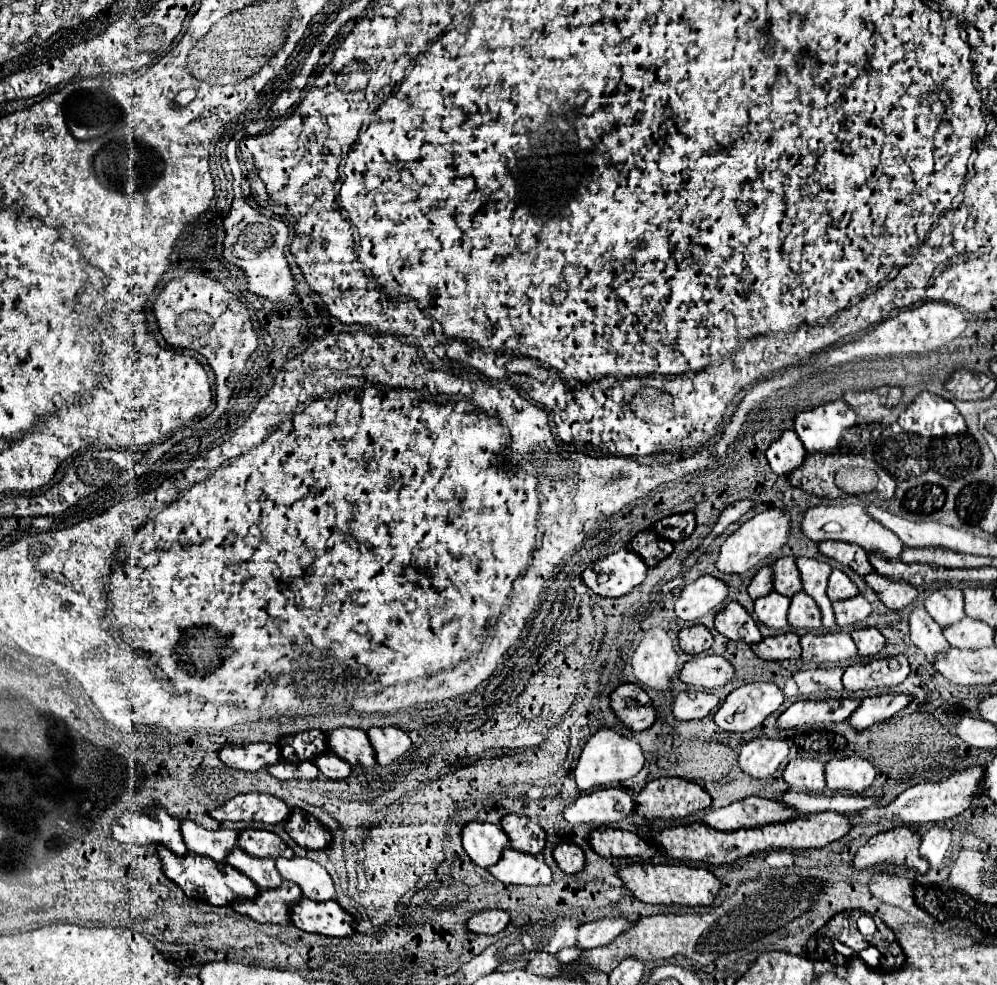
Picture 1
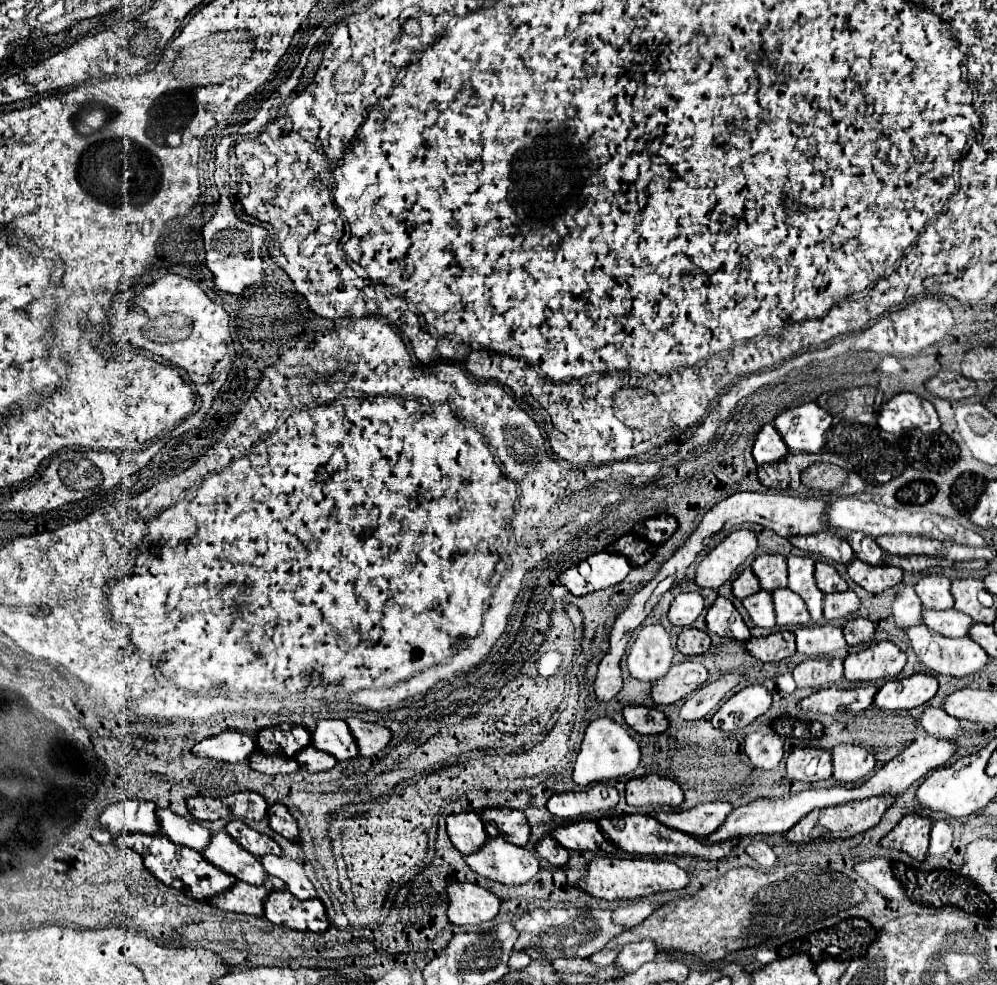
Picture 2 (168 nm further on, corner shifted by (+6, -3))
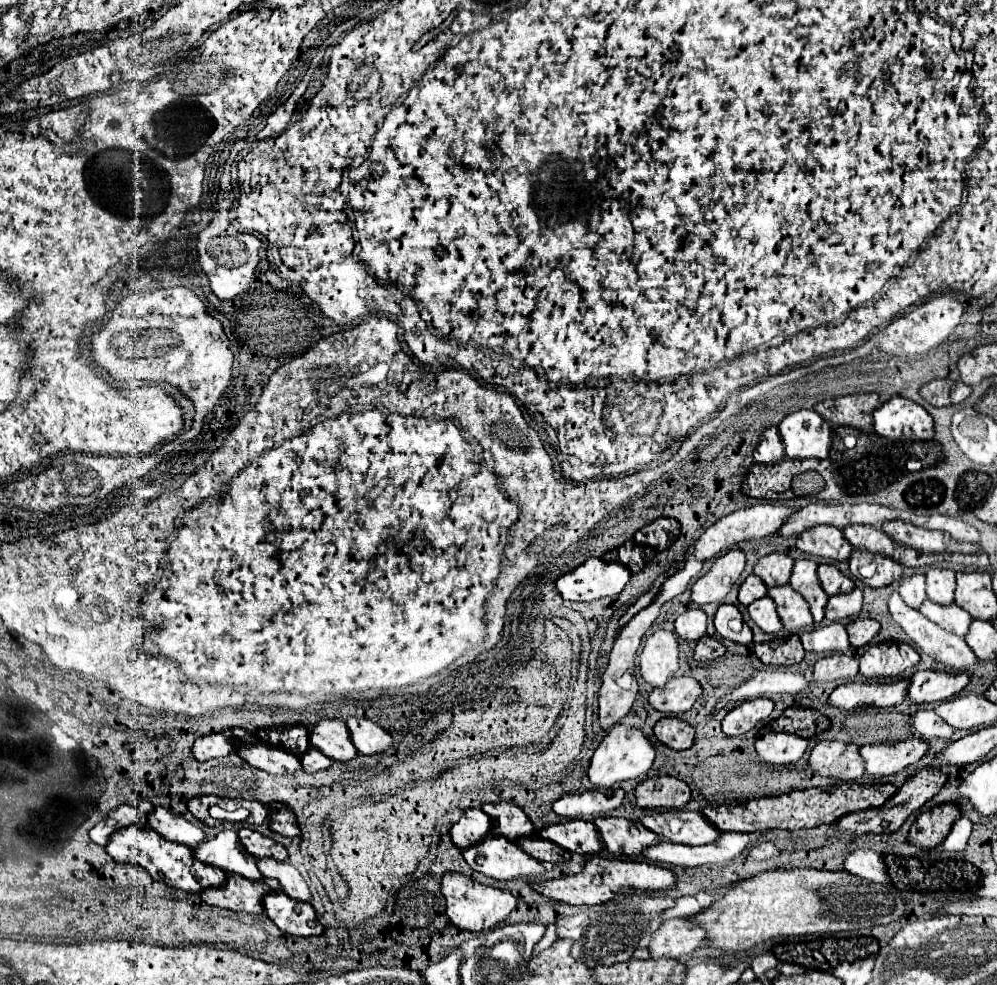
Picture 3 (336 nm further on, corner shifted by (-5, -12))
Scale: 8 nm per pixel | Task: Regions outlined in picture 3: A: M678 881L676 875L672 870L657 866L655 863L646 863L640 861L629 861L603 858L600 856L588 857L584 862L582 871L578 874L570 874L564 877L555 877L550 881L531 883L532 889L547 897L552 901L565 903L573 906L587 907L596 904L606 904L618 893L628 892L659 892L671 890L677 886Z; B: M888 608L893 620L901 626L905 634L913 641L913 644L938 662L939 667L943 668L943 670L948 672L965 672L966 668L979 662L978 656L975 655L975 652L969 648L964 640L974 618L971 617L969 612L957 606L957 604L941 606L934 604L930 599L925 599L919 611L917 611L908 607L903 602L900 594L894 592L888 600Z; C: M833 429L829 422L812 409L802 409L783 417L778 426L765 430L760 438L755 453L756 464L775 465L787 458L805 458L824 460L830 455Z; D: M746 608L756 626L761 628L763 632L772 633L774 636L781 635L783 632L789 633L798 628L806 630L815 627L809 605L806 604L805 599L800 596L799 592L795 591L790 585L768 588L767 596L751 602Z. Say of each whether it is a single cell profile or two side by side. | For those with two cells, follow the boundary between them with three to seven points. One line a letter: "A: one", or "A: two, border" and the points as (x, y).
A: one
B: two, border (918, 611), (945, 630), (951, 631), (963, 639)
C: two, border (776, 426), (778, 436), (784, 447), (784, 454), (787, 457)
D: two, border (768, 594), (775, 605), (776, 614), (785, 631)

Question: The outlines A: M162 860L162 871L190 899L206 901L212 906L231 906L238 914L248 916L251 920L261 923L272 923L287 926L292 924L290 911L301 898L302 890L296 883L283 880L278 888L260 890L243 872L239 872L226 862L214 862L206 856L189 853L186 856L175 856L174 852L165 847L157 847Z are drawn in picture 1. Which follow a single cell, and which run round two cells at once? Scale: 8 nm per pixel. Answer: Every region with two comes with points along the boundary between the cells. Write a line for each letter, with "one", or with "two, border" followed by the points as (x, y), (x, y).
A: two, border (261, 890), (252, 899), (240, 899), (230, 905)

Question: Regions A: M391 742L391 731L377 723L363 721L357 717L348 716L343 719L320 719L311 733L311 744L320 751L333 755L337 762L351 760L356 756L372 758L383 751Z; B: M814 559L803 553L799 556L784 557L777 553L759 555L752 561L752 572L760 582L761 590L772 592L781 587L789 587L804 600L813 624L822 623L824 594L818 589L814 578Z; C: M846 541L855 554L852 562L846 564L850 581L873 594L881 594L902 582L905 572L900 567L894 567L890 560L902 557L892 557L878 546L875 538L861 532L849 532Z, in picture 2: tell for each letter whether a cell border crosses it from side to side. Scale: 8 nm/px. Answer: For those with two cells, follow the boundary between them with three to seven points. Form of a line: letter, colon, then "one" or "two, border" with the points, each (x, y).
A: two, border (345, 720), (353, 738), (359, 755)
B: two, border (786, 557), (786, 571), (788, 585)
C: two, border (855, 557), (876, 565), (890, 564)

